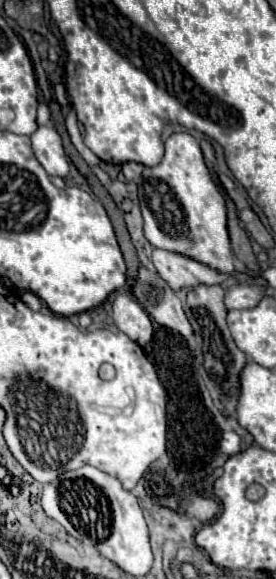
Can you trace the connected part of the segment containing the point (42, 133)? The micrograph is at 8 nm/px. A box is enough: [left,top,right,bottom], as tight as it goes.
[31,125,69,179]

